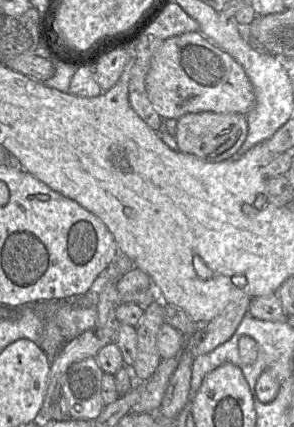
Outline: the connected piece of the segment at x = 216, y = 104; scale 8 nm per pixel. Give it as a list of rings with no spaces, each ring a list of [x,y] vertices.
[[[201,32],[168,38],[155,52],[145,80],[148,98],[162,119],[214,112],[246,115],[254,106],[252,85],[243,68]]]

